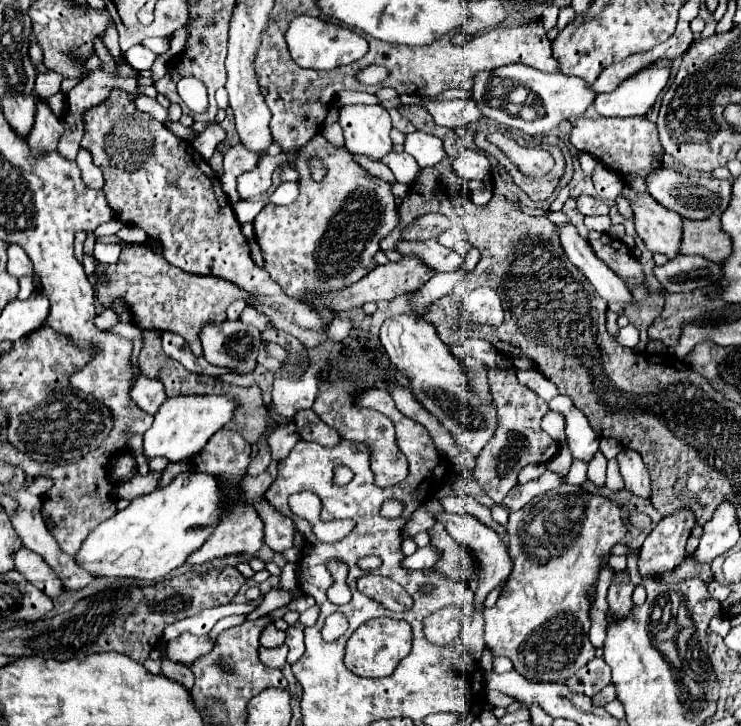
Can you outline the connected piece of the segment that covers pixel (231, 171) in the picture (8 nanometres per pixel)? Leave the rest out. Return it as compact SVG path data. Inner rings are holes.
M242 142L236 146L230 146L224 154L224 176L220 178L220 182L230 204L240 201L236 190L237 178L242 172L248 170L248 162L256 164L256 154L252 154L252 150L246 150Z

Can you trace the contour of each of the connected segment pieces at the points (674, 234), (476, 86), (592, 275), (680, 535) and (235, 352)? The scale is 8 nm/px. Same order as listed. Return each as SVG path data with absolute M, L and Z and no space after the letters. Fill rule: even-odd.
M624 186L620 196L624 196L630 202L636 222L636 234L642 238L646 248L648 236L654 236L656 252L674 258L678 254L678 244L682 238L682 218L672 210L660 206L650 194L636 192L630 186Z
M514 64L514 66L500 66L498 70L492 70L492 72L478 72L478 74L474 74L474 78L472 78L472 98L474 98L474 102L478 102L478 108L482 110L482 114L486 118L498 122L500 126L518 128L518 130L524 130L528 134L544 134L544 132L552 130L554 126L558 126L562 120L576 120L578 116L582 116L582 112L594 102L596 94L592 92L590 86L586 86L586 82L582 78L570 78L570 76L560 74L560 72L546 74L546 72L528 68L528 66L522 66L522 64ZM492 78L508 78L516 86L526 86L530 92L534 92L538 96L538 102L540 102L538 118L532 120L532 122L524 122L522 118L510 116L502 108L490 108L490 104L486 100L486 94L490 90L490 80Z
M572 224L558 226L558 234L570 262L584 272L584 276L608 304L610 302L622 302L628 306L634 304L624 282L592 252L590 244L578 236Z
M678 510L648 534L642 544L638 568L642 578L660 578L674 570L682 558L686 558L686 540L694 528L694 516L690 510Z
M242 322L208 324L202 334L204 358L218 366L238 374L254 372L256 356L260 348L260 332L254 326Z

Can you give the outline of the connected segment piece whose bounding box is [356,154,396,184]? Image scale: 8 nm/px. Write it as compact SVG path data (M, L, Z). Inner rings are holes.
M356 154L356 162L360 162L362 166L366 166L366 170L368 170L370 174L374 174L376 178L380 178L382 182L388 182L388 184L394 184L394 182L396 182L394 174L392 174L382 162L374 162L374 160L370 160L370 158L366 158L366 156L358 156L358 154Z

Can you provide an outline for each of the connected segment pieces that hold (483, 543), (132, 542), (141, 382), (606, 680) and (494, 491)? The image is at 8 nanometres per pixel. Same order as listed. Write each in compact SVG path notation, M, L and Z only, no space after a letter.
M440 512L434 516L436 522L442 522L446 526L446 532L460 544L460 546L466 546L472 550L476 562L478 562L478 576L480 576L480 586L478 586L478 592L475 592L474 598L474 611L477 608L484 606L484 601L488 594L492 592L492 588L496 588L500 582L504 582L510 572L512 572L512 560L508 556L508 550L504 546L504 542L500 540L500 536L490 530L488 526L484 526L478 518L470 516L470 514L448 514L448 512Z
M180 474L166 488L134 498L128 508L94 528L76 554L76 564L98 578L138 578L158 580L182 566L212 534L224 498L218 494L220 482L208 474Z
M144 374L138 376L138 380L136 380L136 384L134 384L130 396L132 396L132 400L134 400L144 412L148 412L148 414L152 414L152 416L158 412L158 408L162 406L162 402L168 398L166 392L164 392L162 382L160 382L160 380L150 380L150 378L146 378Z
M592 658L582 670L578 670L570 680L566 680L566 686L572 692L580 692L590 698L608 684L610 684L610 668L604 662L604 658Z
M490 368L488 382L490 382L490 394L498 408L500 426L494 438L478 454L472 478L494 502L502 502L504 496L516 486L518 472L528 464L546 464L552 458L552 454L558 452L558 444L540 428L540 420L548 412L546 400L542 400L530 388L522 386L516 380L514 372L502 372Z

